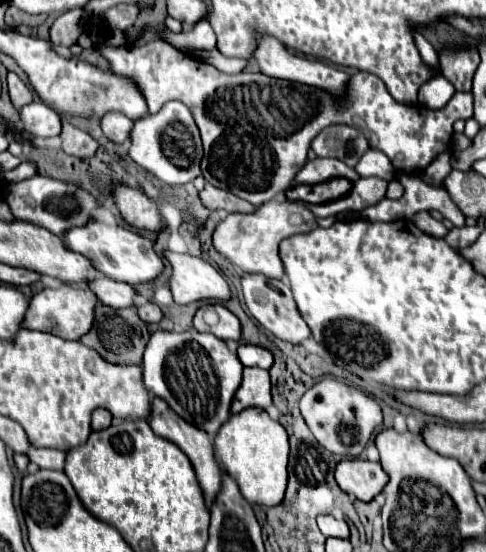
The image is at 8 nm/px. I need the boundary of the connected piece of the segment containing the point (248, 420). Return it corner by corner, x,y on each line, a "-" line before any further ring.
246,408
220,428
214,438
216,458
220,468
226,470
240,486
240,492
250,504
278,506
286,492
286,466
288,466
288,434
284,426
268,416
262,408

